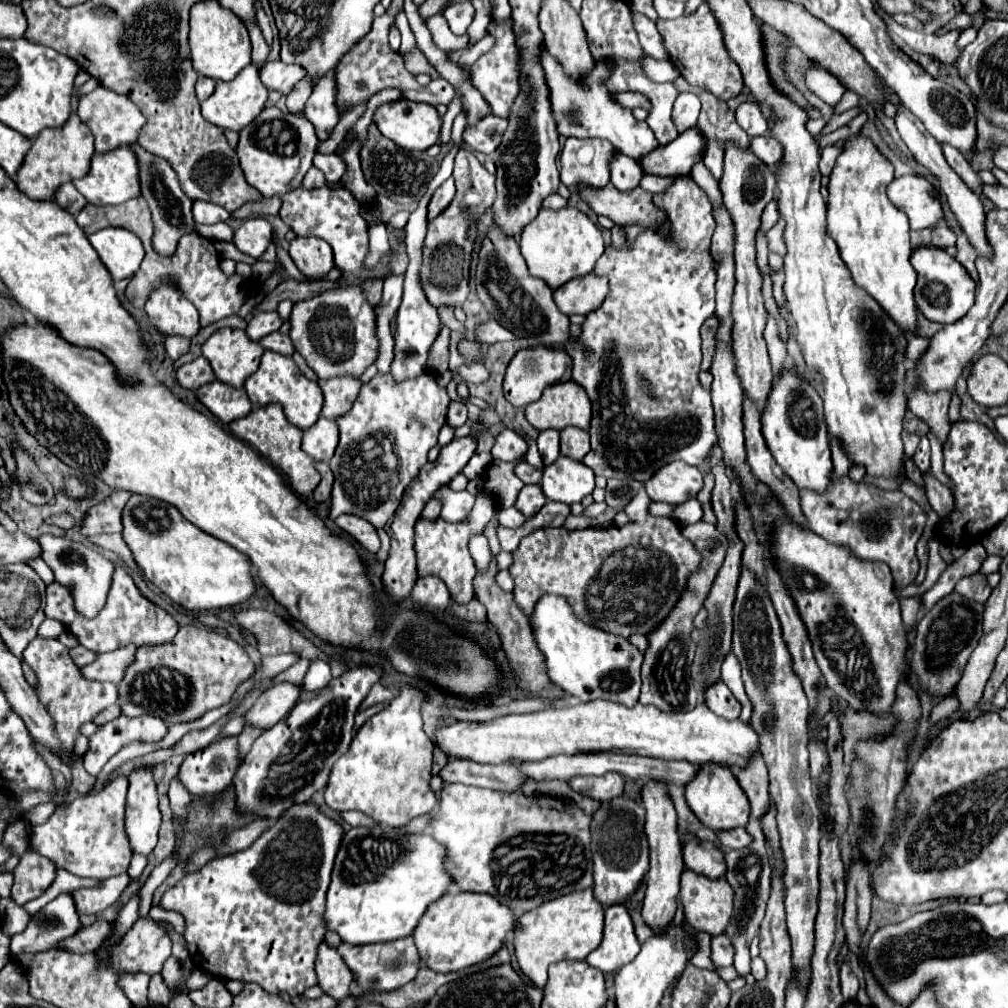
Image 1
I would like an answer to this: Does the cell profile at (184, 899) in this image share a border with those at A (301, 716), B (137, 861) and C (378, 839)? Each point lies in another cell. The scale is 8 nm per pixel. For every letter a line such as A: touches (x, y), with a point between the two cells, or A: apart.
A: touches (290, 807)
B: apart
C: touches (329, 883)

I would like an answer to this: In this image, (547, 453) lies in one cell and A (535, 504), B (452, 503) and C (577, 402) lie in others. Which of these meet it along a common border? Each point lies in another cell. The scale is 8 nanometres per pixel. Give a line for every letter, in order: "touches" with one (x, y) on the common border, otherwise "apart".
A: apart
B: apart
C: touches (550, 428)

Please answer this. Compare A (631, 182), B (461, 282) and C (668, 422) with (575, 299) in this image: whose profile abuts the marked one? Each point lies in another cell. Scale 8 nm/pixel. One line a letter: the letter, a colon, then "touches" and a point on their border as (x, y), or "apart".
A: apart
B: apart
C: touches (606, 293)

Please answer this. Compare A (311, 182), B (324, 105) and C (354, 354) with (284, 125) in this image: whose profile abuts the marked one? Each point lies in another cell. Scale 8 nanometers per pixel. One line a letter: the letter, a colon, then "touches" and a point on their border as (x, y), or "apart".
A: touches (304, 175)
B: touches (313, 126)
C: touches (291, 190)

